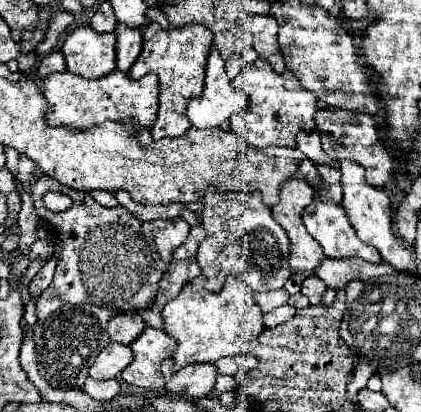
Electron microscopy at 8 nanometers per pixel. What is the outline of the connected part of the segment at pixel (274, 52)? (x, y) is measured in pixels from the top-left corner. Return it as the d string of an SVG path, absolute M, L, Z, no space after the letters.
M251 16L249 18L251 34L253 34L253 46L261 58L265 58L271 68L281 74L285 70L285 62L277 44L277 22L273 16Z

